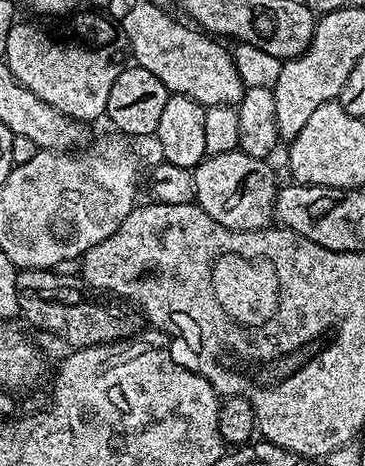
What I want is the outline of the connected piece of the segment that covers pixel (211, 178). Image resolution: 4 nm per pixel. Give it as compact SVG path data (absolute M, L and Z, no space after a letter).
M244 151L208 155L193 169L194 202L213 221L234 231L262 231L273 223L277 182L271 172L272 164L265 159L249 157Z

